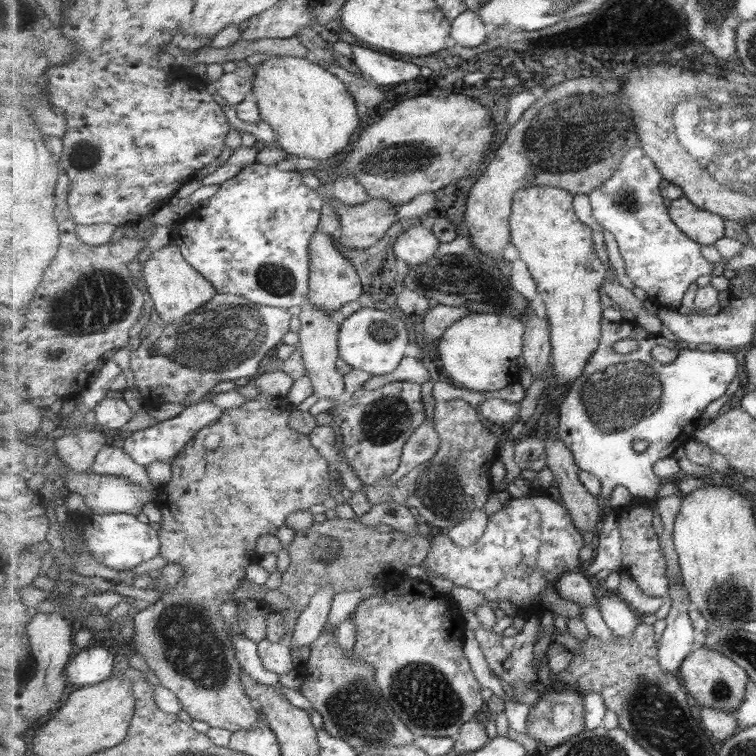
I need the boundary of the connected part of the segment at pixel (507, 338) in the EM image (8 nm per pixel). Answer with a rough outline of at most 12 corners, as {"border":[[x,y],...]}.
{"border":[[471,314],[440,340],[456,384],[493,392],[524,377],[525,320]]}

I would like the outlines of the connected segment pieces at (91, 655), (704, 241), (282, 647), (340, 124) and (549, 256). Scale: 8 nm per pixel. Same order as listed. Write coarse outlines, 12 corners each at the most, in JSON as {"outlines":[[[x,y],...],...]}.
{"outlines":[[[94,644],[66,666],[67,683],[93,686],[116,672],[109,644]],[[661,182],[669,212],[689,238],[705,246],[725,238],[725,217],[701,209],[680,186]],[[291,635],[279,642],[262,640],[258,653],[265,668],[277,674],[296,670]],[[266,57],[253,96],[279,146],[329,159],[359,128],[348,86],[309,57]],[[516,192],[511,242],[568,392],[602,340],[607,268],[573,195]]]}

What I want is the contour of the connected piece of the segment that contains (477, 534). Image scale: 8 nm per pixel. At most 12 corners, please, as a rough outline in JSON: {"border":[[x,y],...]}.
{"border":[[483,507],[446,531],[459,548],[481,540],[488,518]]}

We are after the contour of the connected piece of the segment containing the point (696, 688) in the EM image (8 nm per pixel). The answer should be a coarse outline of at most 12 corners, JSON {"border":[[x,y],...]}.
{"border":[[705,645],[679,676],[696,704],[736,712],[751,678]]}

